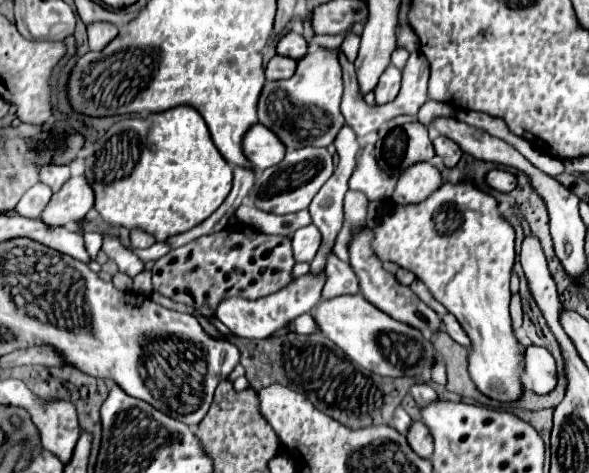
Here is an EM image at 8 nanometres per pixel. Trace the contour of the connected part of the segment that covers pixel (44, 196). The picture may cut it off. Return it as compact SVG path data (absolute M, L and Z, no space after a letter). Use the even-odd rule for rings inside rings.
M36 184L22 196L20 204L16 206L16 212L20 216L36 218L42 214L42 210L46 208L46 202L50 202L50 198L52 198L52 190L46 184Z

